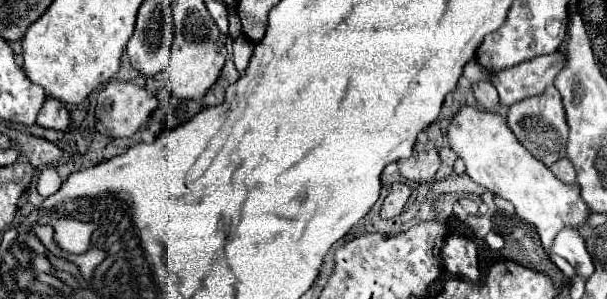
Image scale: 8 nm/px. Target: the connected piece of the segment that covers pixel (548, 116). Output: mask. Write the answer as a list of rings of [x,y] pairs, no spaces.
[[[555,86],[545,88],[543,94],[531,96],[527,100],[521,100],[509,108],[507,124],[517,136],[517,140],[545,166],[555,164],[555,160],[565,156],[567,150],[567,138],[569,138],[569,126],[565,120],[565,110],[561,104],[561,96]]]

